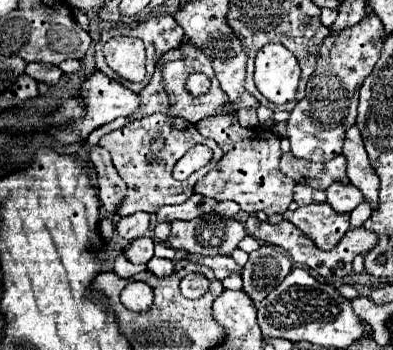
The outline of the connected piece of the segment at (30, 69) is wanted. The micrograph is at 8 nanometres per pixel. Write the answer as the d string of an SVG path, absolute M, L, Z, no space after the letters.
M27 63L25 73L35 77L37 81L45 81L49 85L55 85L59 81L59 77L63 75L63 71L55 65L47 65L47 63Z

